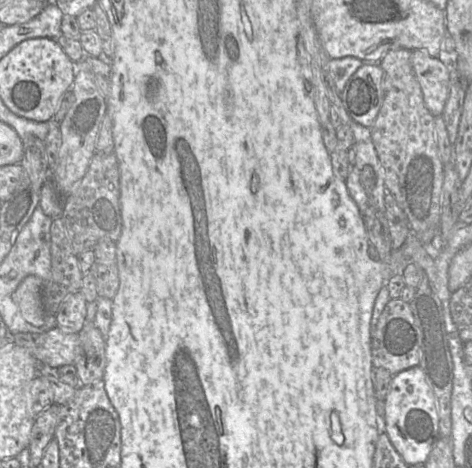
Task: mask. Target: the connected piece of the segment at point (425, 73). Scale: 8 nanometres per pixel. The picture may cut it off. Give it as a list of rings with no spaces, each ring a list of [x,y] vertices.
[[[412,50],[411,64],[426,108],[434,117],[441,116],[449,93],[448,65],[422,50]]]

